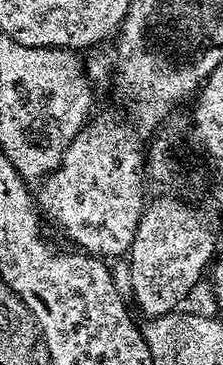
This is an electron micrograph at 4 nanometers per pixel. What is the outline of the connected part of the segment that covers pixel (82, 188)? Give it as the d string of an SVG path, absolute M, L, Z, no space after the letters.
M101 114L90 117L85 127L71 140L63 160L53 169L52 174L45 175L40 183L41 191L35 194L35 201L44 217L49 218L74 242L78 251L92 254L102 260L128 255L139 228L141 213L147 205L145 190L141 187L141 169L147 166L147 154L141 151L141 141L145 134L136 130L129 122L117 123L115 119Z

